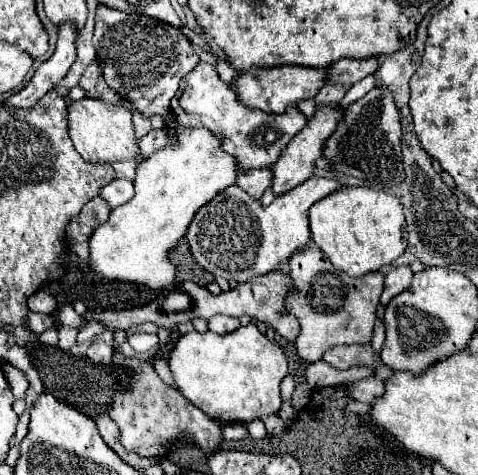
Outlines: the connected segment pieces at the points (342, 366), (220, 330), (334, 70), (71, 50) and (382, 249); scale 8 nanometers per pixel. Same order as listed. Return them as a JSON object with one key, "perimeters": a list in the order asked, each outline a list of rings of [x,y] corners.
{"perimeters":[[[[371,342],[369,346],[335,346],[325,352],[322,359],[339,370],[349,370],[351,366],[373,368],[373,374],[377,374],[382,381],[391,376],[391,368],[381,362],[381,354],[373,352]]],[[[213,316],[209,318],[209,330],[215,334],[229,334],[239,328],[239,320],[233,316]]],[[[343,58],[335,64],[331,64],[329,80],[331,82],[341,82],[341,84],[355,84],[357,80],[363,80],[369,74],[375,74],[377,58],[367,58],[367,60],[353,60],[353,58]]],[[[63,24],[59,28],[59,40],[55,44],[55,52],[49,60],[45,60],[33,78],[27,82],[27,86],[5,100],[7,106],[13,108],[33,108],[49,90],[59,84],[59,80],[69,72],[73,60],[75,60],[75,30],[71,24]]],[[[365,186],[363,188],[339,188],[309,208],[309,222],[311,222],[313,242],[327,254],[327,258],[333,262],[335,268],[341,268],[353,278],[359,278],[367,272],[381,270],[383,266],[399,258],[407,248],[405,216],[401,210],[401,202],[383,190],[365,188]]]]}

